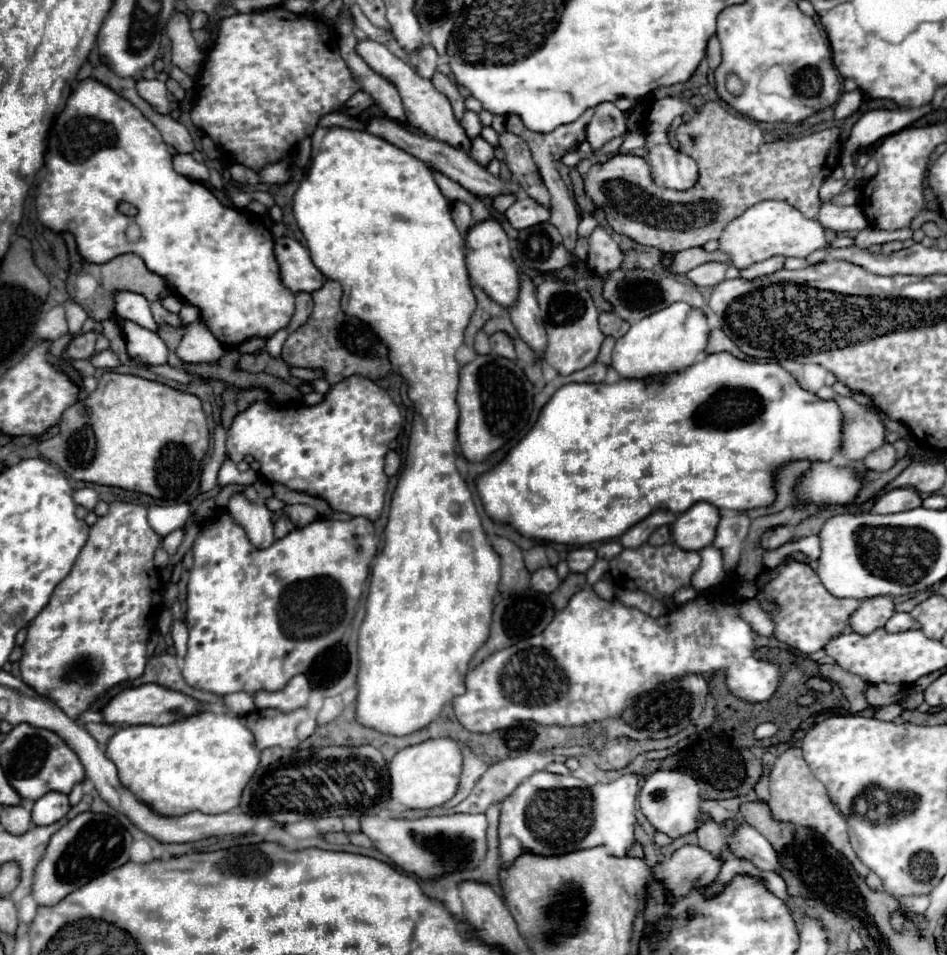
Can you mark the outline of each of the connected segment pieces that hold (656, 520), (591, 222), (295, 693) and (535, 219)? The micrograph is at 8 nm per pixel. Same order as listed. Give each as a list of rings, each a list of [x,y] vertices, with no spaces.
[[[657,510],[653,514],[649,514],[645,520],[641,520],[639,524],[635,524],[633,528],[629,528],[623,536],[621,536],[621,544],[623,548],[639,548],[641,544],[645,544],[649,540],[649,536],[663,524],[673,524],[677,520],[677,516],[669,510]]]
[[[583,216],[581,222],[579,222],[579,230],[577,230],[577,234],[583,236],[583,238],[587,238],[595,228],[597,228],[597,220],[595,220],[593,216]]]
[[[299,674],[299,676],[293,676],[283,690],[257,692],[255,706],[257,708],[283,708],[283,712],[291,712],[291,708],[301,708],[307,704],[309,690],[311,688],[305,674]]]
[[[525,196],[525,198],[517,200],[517,202],[505,212],[505,216],[507,216],[507,220],[511,222],[513,228],[523,230],[523,228],[541,224],[541,222],[547,222],[549,216],[551,216],[551,212],[549,212],[549,208],[545,208],[545,206],[539,204],[537,200]]]

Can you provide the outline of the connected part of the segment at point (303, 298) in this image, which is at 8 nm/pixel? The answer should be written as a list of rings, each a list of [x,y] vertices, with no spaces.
[[[299,292],[295,294],[295,314],[287,326],[289,332],[295,332],[301,324],[305,324],[305,320],[309,318],[309,314],[313,312],[313,298],[307,292]]]

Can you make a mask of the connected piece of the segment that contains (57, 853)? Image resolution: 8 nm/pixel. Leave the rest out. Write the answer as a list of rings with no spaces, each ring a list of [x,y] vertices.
[[[83,812],[75,816],[59,832],[55,832],[55,836],[51,836],[45,856],[35,868],[31,896],[39,906],[59,904],[67,894],[79,890],[93,878],[103,876],[103,868],[105,872],[111,872],[127,864],[131,842],[131,834],[113,816],[93,812]]]

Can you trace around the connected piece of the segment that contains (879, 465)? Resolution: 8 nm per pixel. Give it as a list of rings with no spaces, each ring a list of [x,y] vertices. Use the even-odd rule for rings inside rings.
[[[891,444],[879,448],[879,452],[873,452],[871,456],[867,456],[867,460],[863,460],[863,464],[875,472],[887,472],[897,464],[897,456],[895,456],[895,448]]]

